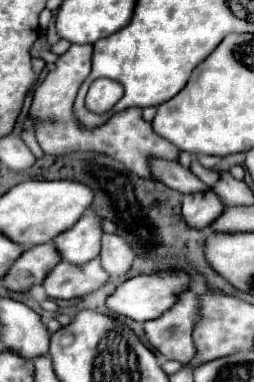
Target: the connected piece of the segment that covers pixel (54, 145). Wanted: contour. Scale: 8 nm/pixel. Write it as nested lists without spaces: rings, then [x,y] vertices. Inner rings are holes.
[[[72,44],[68,52],[58,56],[56,68],[48,72],[44,82],[36,86],[32,114],[42,122],[38,124],[36,130],[36,140],[40,148],[46,154],[68,154],[74,150],[100,152],[122,162],[134,174],[142,178],[152,178],[148,170],[148,158],[158,154],[158,158],[178,160],[180,150],[174,144],[170,144],[166,138],[154,134],[152,124],[142,118],[142,108],[126,108],[94,130],[86,130],[84,126],[78,126],[78,118],[74,118],[74,98],[78,94],[82,80],[86,80],[86,76],[90,74],[90,60],[92,60],[90,44]]]

